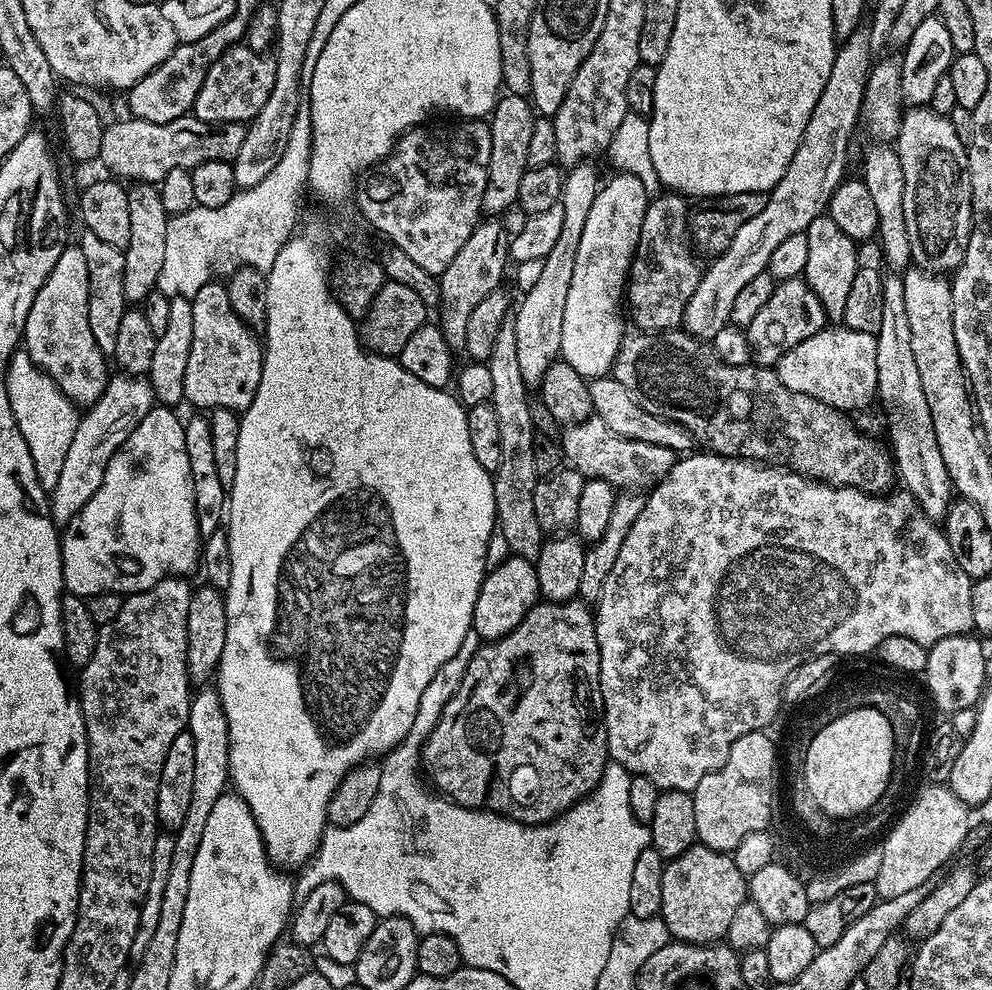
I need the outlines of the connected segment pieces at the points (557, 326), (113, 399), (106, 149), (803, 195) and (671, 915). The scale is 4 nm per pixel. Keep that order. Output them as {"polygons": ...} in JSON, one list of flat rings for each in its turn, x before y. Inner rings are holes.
{"polygons":[[[585,162,571,165,564,172,564,185,560,195,562,206,562,230,558,233,554,247,550,254,546,254,542,260,542,271,534,286,526,290,519,297,520,305,515,305,514,319,511,321,514,326,514,338,518,346,518,371,522,374,522,382,529,390,539,389,544,381,546,370,560,356,562,346,562,310,566,310,566,293,570,291,570,278,574,274,574,258,578,258,578,242,582,242,582,226,586,226,586,217,590,215,590,209,594,206,594,198,598,198,602,176,596,173,595,163]],[[124,373,111,375,103,388,98,402,87,407,87,412,76,423,74,440,62,462,58,481,49,493,49,515,58,526,70,524,81,512,82,506,93,497,102,479,105,478,106,466,117,449,155,405,152,384,145,377,130,376]],[[194,114,178,118,174,122,155,124,135,118,109,123,102,134,102,150,99,163,109,168,111,175,128,182,156,184,170,170,197,168,202,162,227,160,231,162,242,142,245,141,247,127,244,124,211,125,198,119]],[[861,26,848,35,837,47,834,66,830,66,830,78,826,78,826,86,822,86,822,94,818,98,818,106,814,106,814,114,810,114,810,122,806,122,806,130,802,134,802,142,798,150,794,150,794,158,790,158,790,166,786,166,786,174,782,174,779,182,768,193,766,206,750,222,742,222,738,234,726,246,726,250,711,261,712,265,705,267,700,274,698,290,690,294,690,302,686,304,682,321,683,331,689,332,698,340,711,342,714,334,722,330,730,322,730,309,734,306,737,294,746,287,758,274,762,274,770,262,770,254,790,238,790,234,807,232,814,218,825,215,828,200,834,194,835,188,845,179,844,166,848,162,848,142,852,130,860,120,860,111,864,105,864,87,866,78,874,58,874,49,870,42,870,31]],[[699,842,692,845,682,854,671,857,664,865,662,874,662,906,660,919,666,922,669,937,686,944,715,944,723,941,730,930,730,921,738,911,742,901,749,899,748,882,734,866,731,855,707,848]]]}

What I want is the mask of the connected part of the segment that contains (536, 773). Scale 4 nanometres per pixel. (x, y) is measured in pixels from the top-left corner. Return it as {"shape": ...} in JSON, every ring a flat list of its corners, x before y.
{"shape":[[579,598,562,602,538,602,524,615,522,622,518,622,518,626,510,630,510,634,506,634,500,640,481,643,466,666,466,674,458,690,454,690,450,702,446,702,434,730,428,734,428,739,422,745,423,771,428,771,427,779,433,785,436,783,440,787,437,789,448,799,461,804,463,808,482,808,486,812,497,812,500,816,508,816,511,820,523,824,543,824,587,796,600,783,600,775,608,763,608,735,600,702,600,655,596,618,593,609]]}

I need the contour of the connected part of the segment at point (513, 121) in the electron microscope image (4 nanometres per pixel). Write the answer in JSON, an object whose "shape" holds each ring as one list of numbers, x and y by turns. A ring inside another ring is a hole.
{"shape":[[504,94,492,107,488,124,488,177,482,194,482,209,489,217,496,218,508,207,513,207,518,198,518,185,522,174,530,167,528,155,532,152,532,135,536,132,536,120,531,99,528,96],[492,120,492,121,491,121]]}

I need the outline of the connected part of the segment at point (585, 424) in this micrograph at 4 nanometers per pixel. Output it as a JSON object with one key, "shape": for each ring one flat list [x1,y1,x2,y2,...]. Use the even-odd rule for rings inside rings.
{"shape":[[595,414,577,424,567,425,562,432,562,456,571,467,593,480,610,482,617,490,648,490,660,483,676,465,677,453,666,446,654,446,641,440,627,440,602,422]]}

